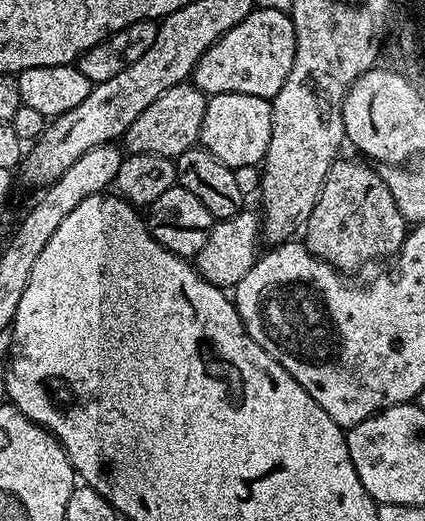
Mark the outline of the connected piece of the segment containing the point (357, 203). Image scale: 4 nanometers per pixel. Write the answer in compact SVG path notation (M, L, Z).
M357 160L333 161L315 210L311 210L311 218L303 229L305 247L342 274L357 272L364 264L384 256L396 257L407 235L407 222L399 214L399 206L395 206L395 198L387 190L380 171L372 172L368 163Z

